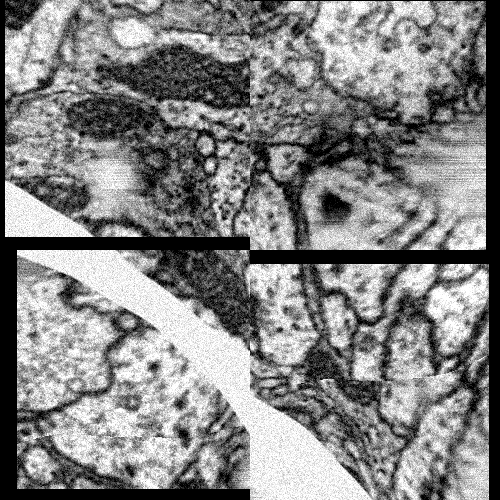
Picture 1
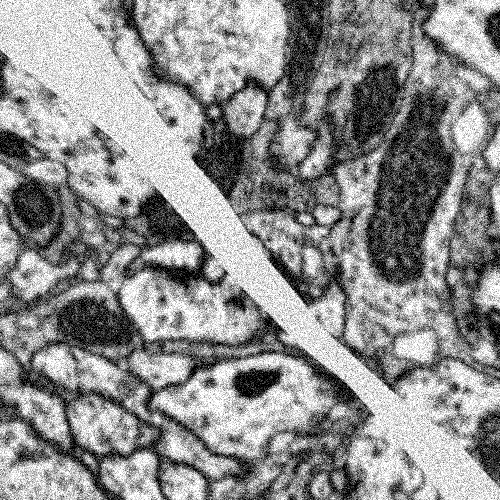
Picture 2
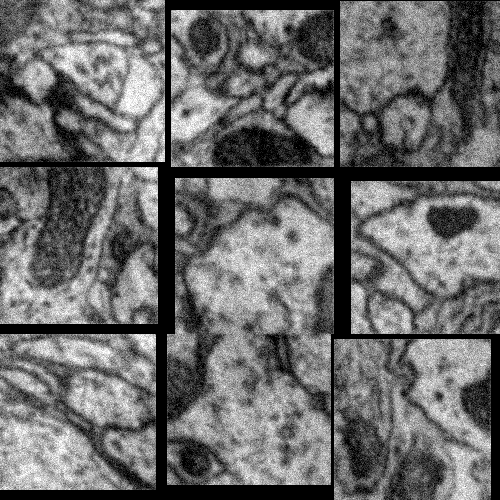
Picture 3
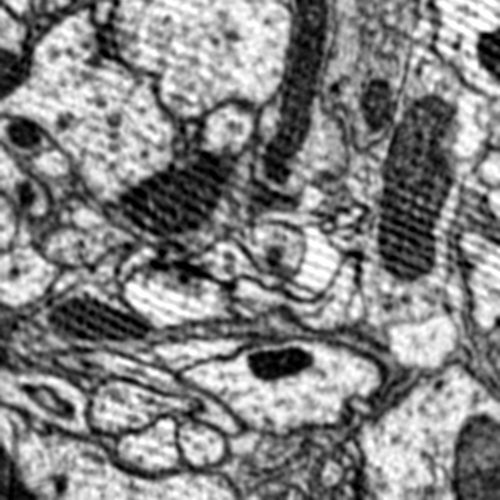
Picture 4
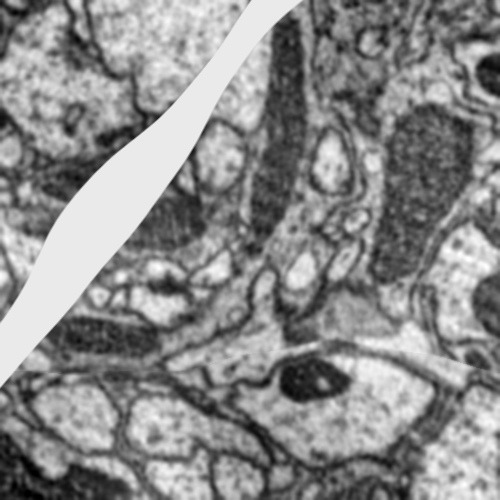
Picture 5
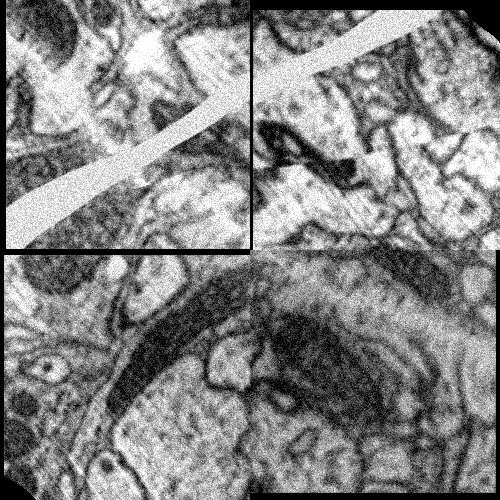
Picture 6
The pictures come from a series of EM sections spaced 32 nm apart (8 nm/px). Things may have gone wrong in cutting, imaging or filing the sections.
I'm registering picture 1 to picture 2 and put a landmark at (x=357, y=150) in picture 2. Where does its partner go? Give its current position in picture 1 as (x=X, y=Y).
(x=147, y=119)

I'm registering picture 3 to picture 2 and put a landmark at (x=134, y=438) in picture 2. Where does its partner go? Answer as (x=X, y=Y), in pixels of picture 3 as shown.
(x=142, y=410)

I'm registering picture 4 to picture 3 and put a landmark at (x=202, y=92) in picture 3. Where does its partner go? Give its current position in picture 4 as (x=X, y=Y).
(x=30, y=252)

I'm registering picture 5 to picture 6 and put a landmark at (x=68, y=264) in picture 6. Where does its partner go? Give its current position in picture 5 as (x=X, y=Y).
(x=417, y=137)

